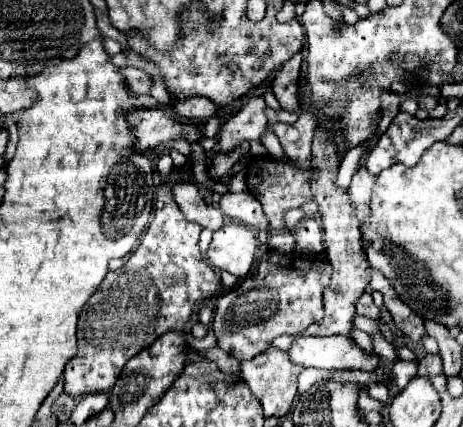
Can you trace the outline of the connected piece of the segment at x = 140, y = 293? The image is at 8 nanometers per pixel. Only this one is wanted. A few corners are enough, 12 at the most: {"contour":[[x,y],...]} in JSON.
{"contour":[[158,188],[140,246],[78,320],[64,390],[110,390],[220,288]]}

